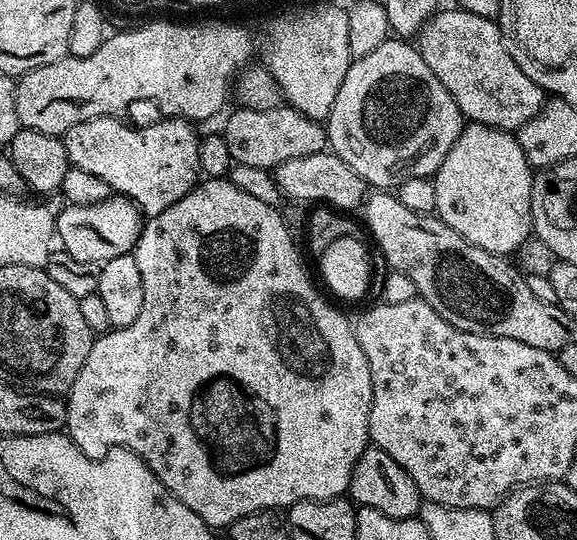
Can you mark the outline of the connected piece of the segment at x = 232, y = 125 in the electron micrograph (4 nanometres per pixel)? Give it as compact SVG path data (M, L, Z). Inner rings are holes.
M239 106L236 109L228 118L227 125L221 129L223 140L229 146L229 154L236 165L271 170L276 164L312 156L328 147L324 125L318 120L310 120L296 108L280 106L273 110L249 110Z

